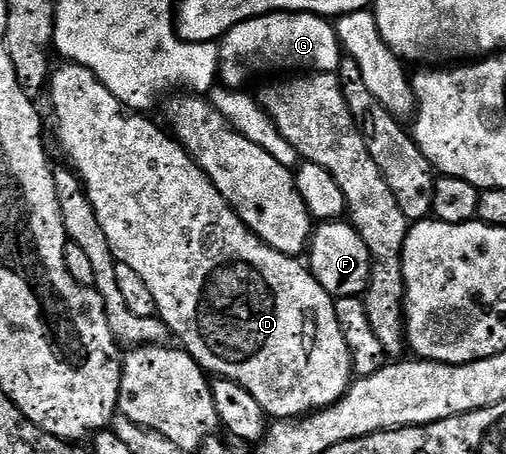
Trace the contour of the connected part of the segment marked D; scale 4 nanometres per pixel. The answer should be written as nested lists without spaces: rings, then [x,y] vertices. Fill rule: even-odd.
[[[65,61],[56,71],[51,71],[46,82],[46,94],[52,97],[52,114],[56,117],[56,138],[60,141],[62,149],[68,153],[71,169],[77,178],[84,183],[84,191],[98,216],[98,224],[102,224],[102,232],[106,232],[106,244],[110,244],[110,252],[116,257],[117,262],[126,264],[138,272],[141,280],[150,287],[154,296],[156,313],[163,320],[173,339],[177,338],[179,345],[187,350],[188,355],[195,360],[209,375],[216,378],[229,378],[236,382],[258,404],[262,404],[265,415],[276,420],[298,418],[305,414],[311,414],[317,410],[324,410],[347,392],[354,381],[352,373],[352,361],[350,352],[346,348],[346,340],[342,340],[342,328],[338,328],[338,316],[334,316],[334,299],[328,295],[326,288],[318,284],[312,271],[299,257],[291,254],[283,254],[274,248],[270,248],[258,235],[248,229],[247,224],[228,206],[227,200],[214,188],[214,184],[202,172],[202,168],[192,157],[184,151],[184,147],[172,137],[171,133],[163,125],[155,126],[148,119],[149,115],[128,109],[124,103],[90,72],[90,68],[77,66],[76,63]],[[160,252],[162,260],[166,258],[166,252],[172,252],[172,290],[160,290]]]

